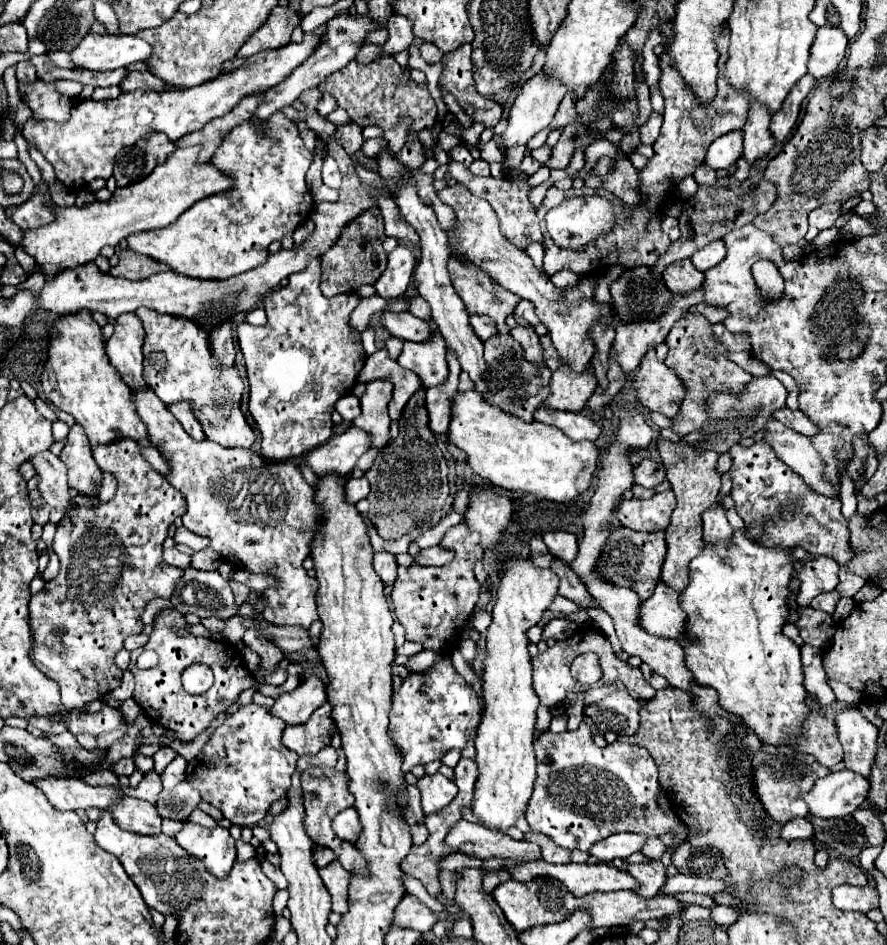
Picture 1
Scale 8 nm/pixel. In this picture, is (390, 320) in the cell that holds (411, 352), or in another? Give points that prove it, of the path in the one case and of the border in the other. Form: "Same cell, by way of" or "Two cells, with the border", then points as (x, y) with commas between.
Two cells, with the border (389, 335), (404, 340), (411, 340), (417, 342), (426, 341), (430, 337), (430, 331), (427, 327), (427, 321)

